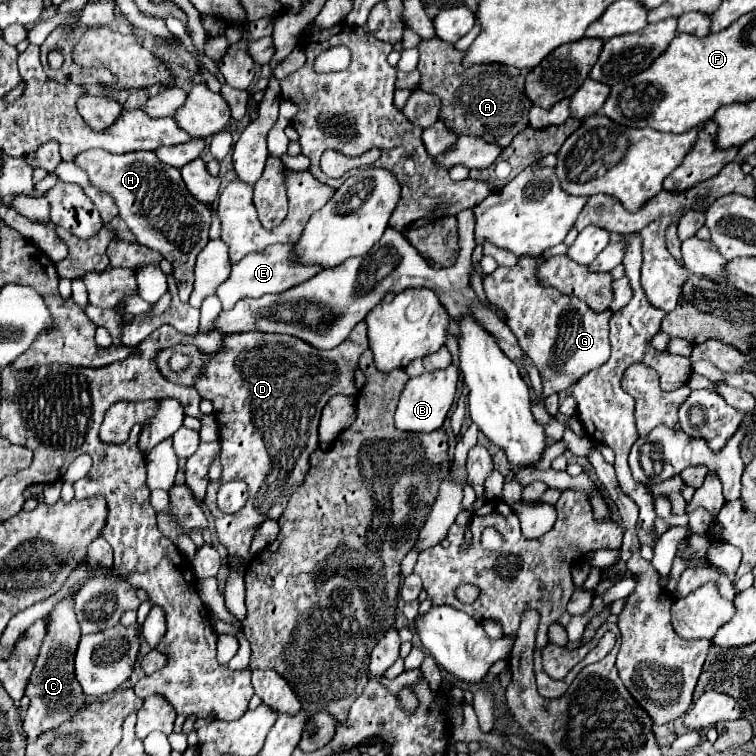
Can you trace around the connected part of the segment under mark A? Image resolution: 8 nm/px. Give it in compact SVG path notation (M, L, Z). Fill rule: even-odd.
M439 38L421 40L419 48L419 64L417 70L421 80L417 84L419 90L435 94L441 100L439 120L451 128L457 136L481 136L485 142L495 142L501 148L509 146L517 132L523 132L529 122L531 102L525 96L525 74L529 70L489 64L489 66L473 66L469 70L461 68L463 54Z

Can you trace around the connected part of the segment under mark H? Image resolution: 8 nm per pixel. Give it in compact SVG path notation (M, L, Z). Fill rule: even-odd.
M87 150L81 156L77 156L75 164L79 164L91 178L91 182L99 188L111 194L119 206L119 218L125 220L129 230L135 234L137 242L157 250L163 254L167 262L173 264L173 276L179 288L179 298L181 302L187 302L193 290L193 266L197 254L207 246L207 232L211 224L211 208L195 200L191 194L187 198L187 188L185 182L179 174L177 168L165 166L155 152L129 152L129 154L111 154L105 150Z

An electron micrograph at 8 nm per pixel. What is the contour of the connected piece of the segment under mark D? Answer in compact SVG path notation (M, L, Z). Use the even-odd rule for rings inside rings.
M359 322L349 338L333 350L317 350L287 334L241 332L225 336L221 350L213 356L207 356L193 344L157 352L155 364L169 382L195 386L201 398L213 402L223 462L219 482L245 480L249 486L247 506L237 514L225 514L215 506L219 482L207 486L205 506L213 514L219 542L227 548L227 554L237 554L249 562L249 544L257 524L269 518L281 518L289 496L301 486L301 480L305 480L309 458L319 446L317 428L323 406L335 394L357 394L355 368L365 350L367 324ZM175 352L183 352L191 358L191 366L181 374L175 374L167 364Z

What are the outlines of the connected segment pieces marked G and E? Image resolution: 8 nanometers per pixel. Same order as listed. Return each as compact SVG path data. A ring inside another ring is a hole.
M523 256L515 268L497 268L483 280L487 300L503 308L507 316L507 326L517 336L521 350L537 364L541 370L543 392L547 398L555 392L567 390L583 374L599 368L609 360L609 318L611 312L593 312L585 302L575 296L559 294L553 288L545 288L537 282L535 268L543 258Z
M273 244L269 248L265 248L263 252L253 252L247 254L245 258L241 258L239 262L233 264L229 278L217 288L217 296L222 304L223 310L231 310L237 300L243 298L261 298L263 294L281 294L305 280L309 280L311 276L315 276L321 268L319 266L301 266L295 264L293 260L293 246L291 244Z

